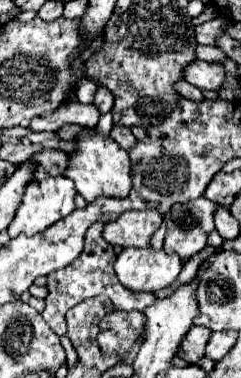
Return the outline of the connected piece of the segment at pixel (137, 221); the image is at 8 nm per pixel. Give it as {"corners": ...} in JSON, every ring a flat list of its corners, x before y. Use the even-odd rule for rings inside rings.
{"corners":[[124,211,116,221,104,225,102,237,114,247,148,247,152,235,160,229,162,215,158,211]]}

